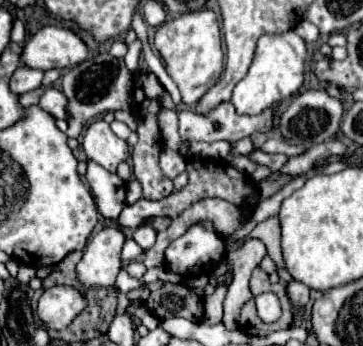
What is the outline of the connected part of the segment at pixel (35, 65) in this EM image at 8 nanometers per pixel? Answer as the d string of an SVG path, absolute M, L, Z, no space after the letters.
M42 27L32 35L20 55L20 63L32 69L68 69L88 57L88 47L70 29Z

